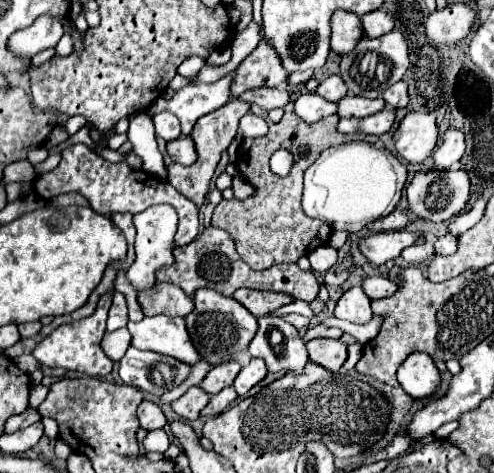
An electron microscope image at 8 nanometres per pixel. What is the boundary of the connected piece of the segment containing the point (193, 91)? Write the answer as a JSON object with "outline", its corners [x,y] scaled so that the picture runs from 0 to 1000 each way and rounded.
{"outline":[[[470,159],[429,180],[377,180],[372,188],[356,192],[348,209],[316,209],[300,239],[316,243],[324,235],[348,235],[364,256],[368,281],[381,285],[409,243],[429,239],[466,214],[466,175]]]}

